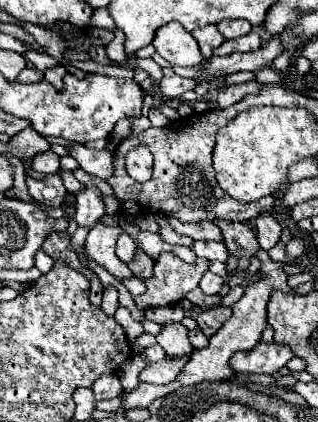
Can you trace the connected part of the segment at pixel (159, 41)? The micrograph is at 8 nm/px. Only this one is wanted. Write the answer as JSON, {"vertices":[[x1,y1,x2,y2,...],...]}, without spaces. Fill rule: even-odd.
{"vertices":[[174,21,166,23,156,31,152,45,156,47,156,53,172,65,196,67,204,59,196,39,184,27,180,27,180,23]]}

